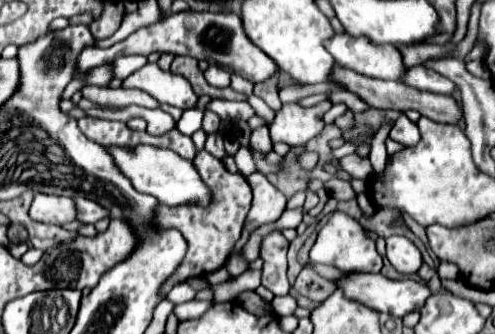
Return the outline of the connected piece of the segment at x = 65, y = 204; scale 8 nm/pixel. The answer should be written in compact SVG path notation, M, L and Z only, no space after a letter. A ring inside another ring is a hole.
M34 193L34 201L30 205L30 217L42 223L64 225L68 221L74 221L74 201L62 195Z

